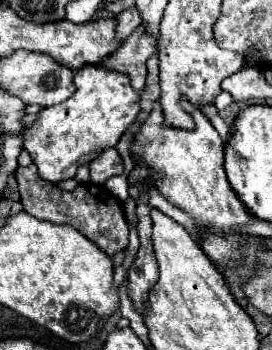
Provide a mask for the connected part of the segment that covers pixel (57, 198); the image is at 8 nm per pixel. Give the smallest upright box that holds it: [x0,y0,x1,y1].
[16,163,128,255]

